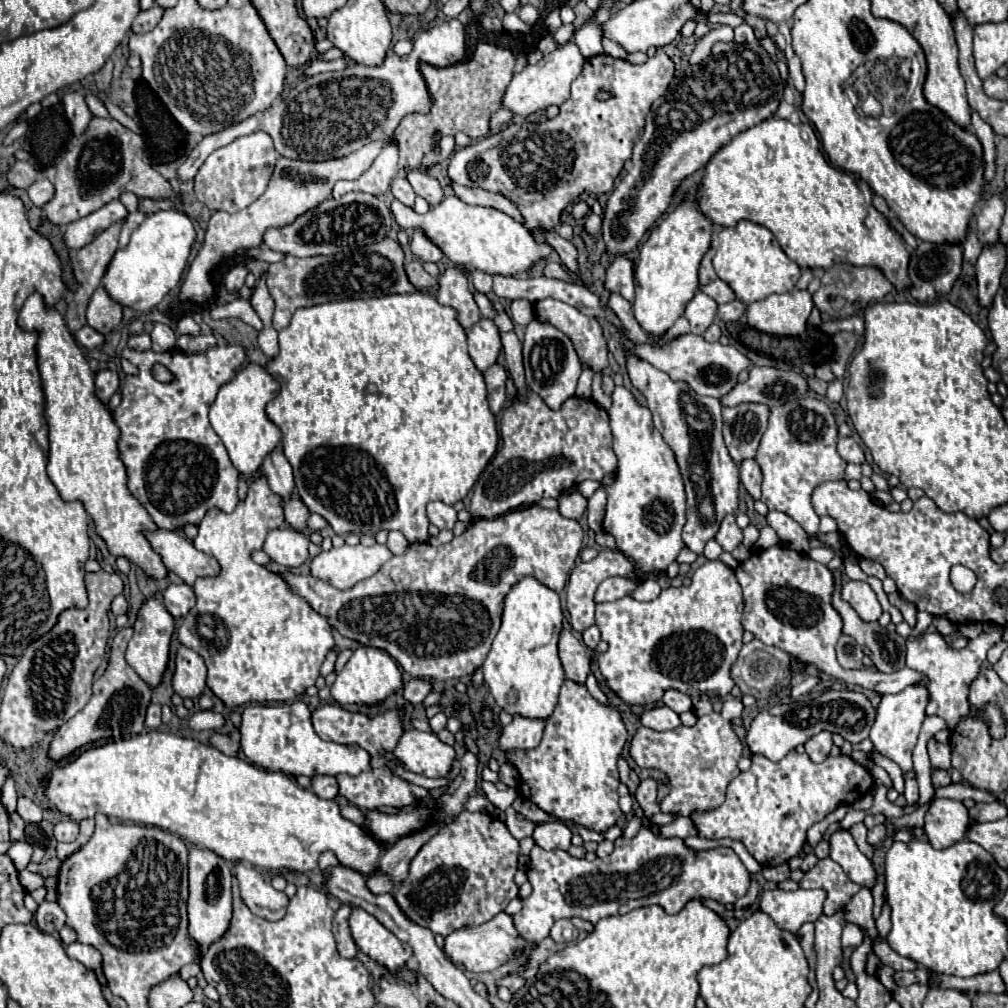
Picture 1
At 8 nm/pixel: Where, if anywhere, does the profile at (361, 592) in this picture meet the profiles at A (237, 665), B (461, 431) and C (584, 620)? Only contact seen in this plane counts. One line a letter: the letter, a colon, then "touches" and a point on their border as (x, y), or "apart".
A: touches (303, 599)
B: touches (418, 541)
C: touches (568, 576)

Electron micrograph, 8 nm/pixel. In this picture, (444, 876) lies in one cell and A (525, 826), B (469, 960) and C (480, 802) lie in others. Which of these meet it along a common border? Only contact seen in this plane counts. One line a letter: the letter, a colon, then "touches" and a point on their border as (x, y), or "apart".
A: touches (510, 831)
B: touches (473, 925)
C: touches (478, 811)

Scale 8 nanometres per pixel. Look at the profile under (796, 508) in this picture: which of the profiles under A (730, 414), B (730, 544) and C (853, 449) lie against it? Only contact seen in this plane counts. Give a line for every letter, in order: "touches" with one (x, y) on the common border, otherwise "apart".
A: touches (762, 434)
B: apart
C: touches (839, 453)

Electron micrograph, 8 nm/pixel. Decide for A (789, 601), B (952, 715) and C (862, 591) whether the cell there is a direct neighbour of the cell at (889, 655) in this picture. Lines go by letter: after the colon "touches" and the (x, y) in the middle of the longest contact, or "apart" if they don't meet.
A: touches (832, 604)
B: touches (905, 652)
C: touches (852, 606)

